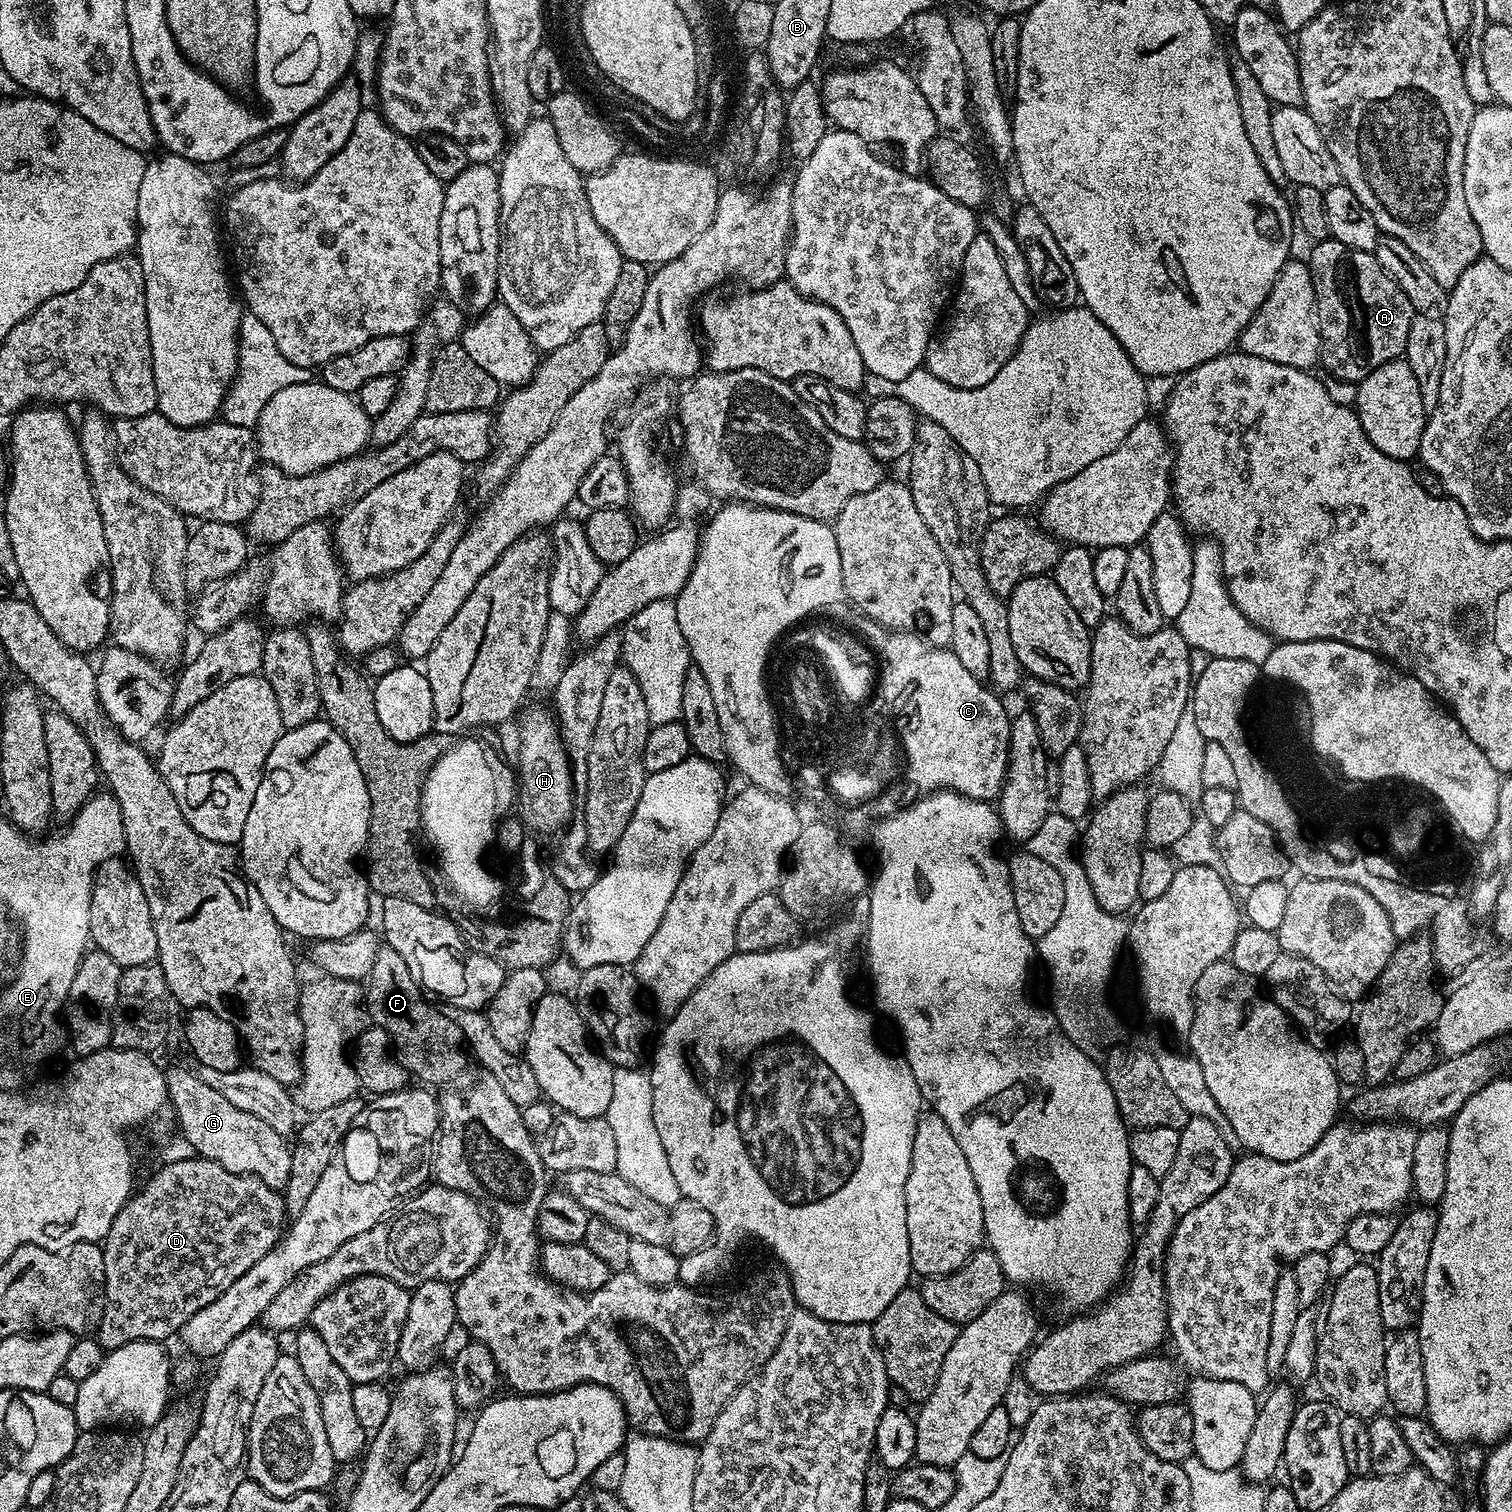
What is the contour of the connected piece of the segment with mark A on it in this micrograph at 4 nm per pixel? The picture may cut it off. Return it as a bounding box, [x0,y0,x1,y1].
[1306,238,1414,367]

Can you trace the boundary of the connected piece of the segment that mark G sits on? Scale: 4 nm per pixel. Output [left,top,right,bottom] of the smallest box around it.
[166,1068,292,1190]

